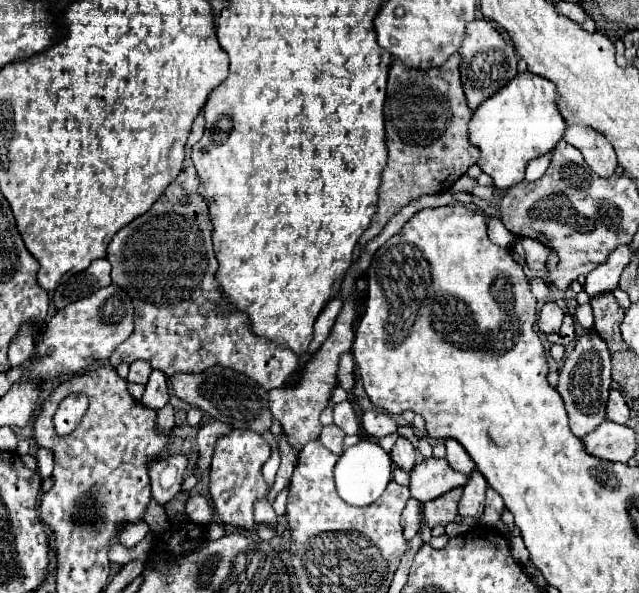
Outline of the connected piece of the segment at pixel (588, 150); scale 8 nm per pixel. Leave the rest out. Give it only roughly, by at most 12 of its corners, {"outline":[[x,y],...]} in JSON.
{"outline":[[571,125],[563,141],[583,153],[601,177],[613,175],[617,157],[607,137]]}

